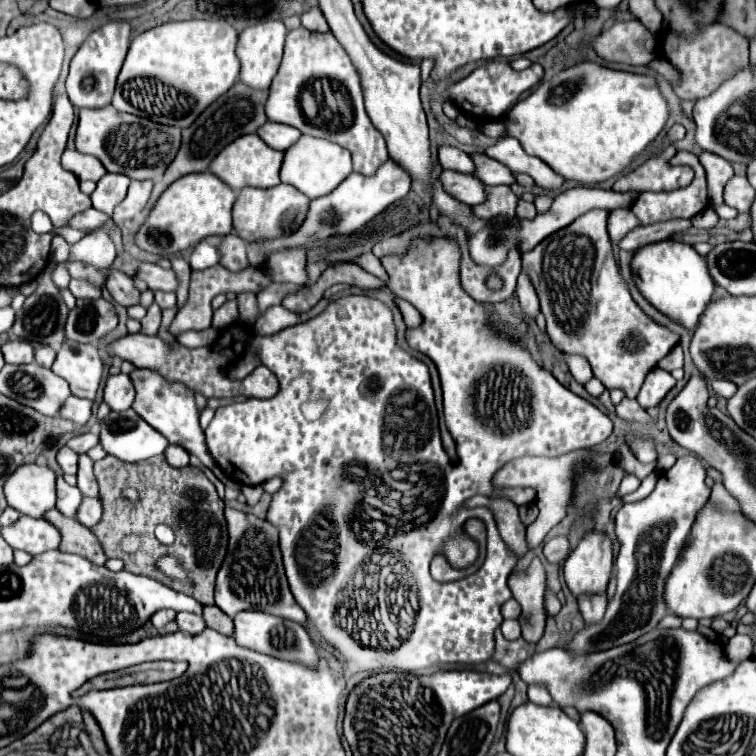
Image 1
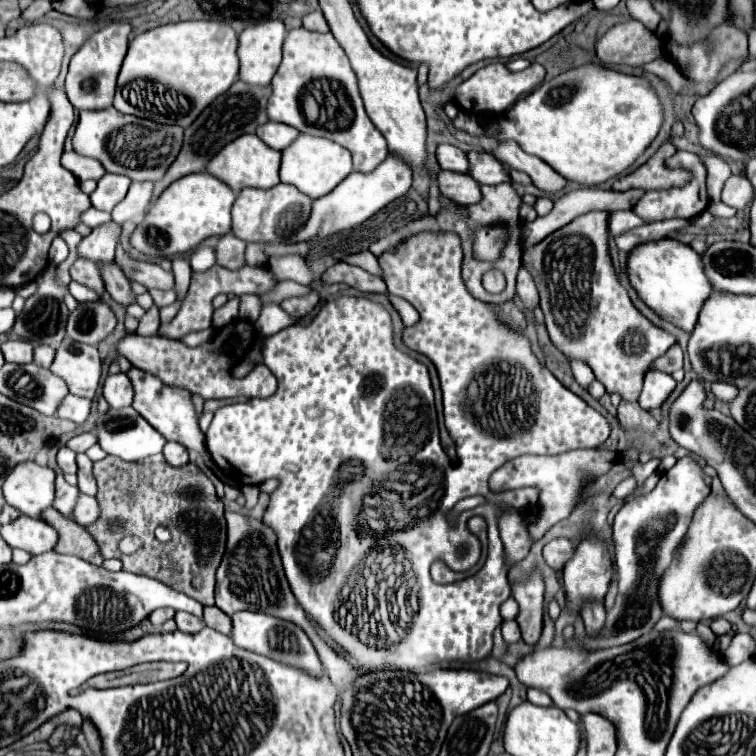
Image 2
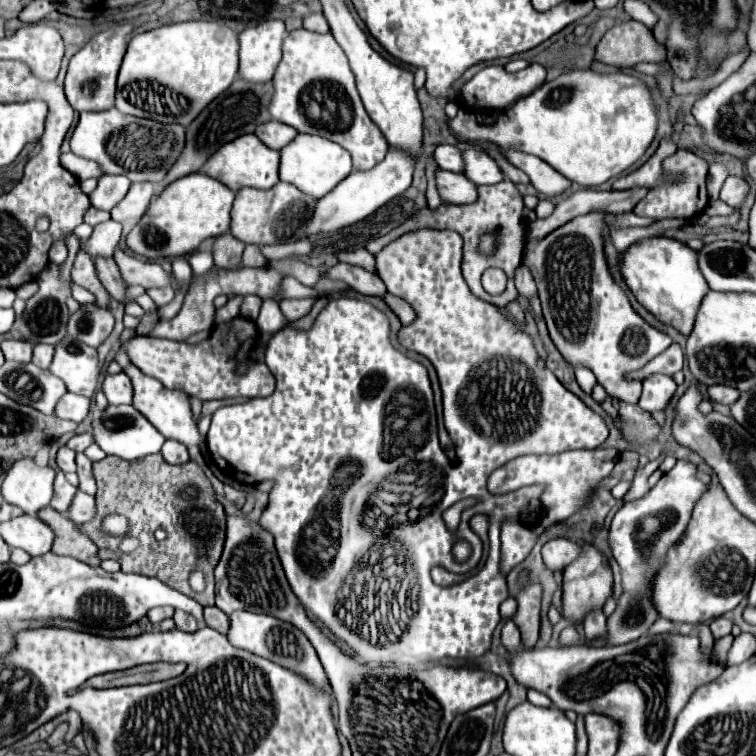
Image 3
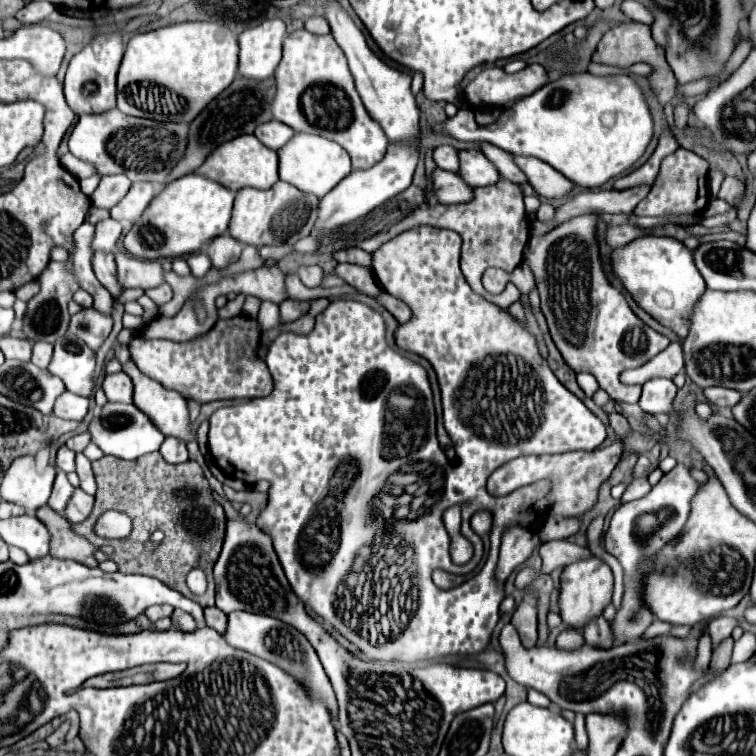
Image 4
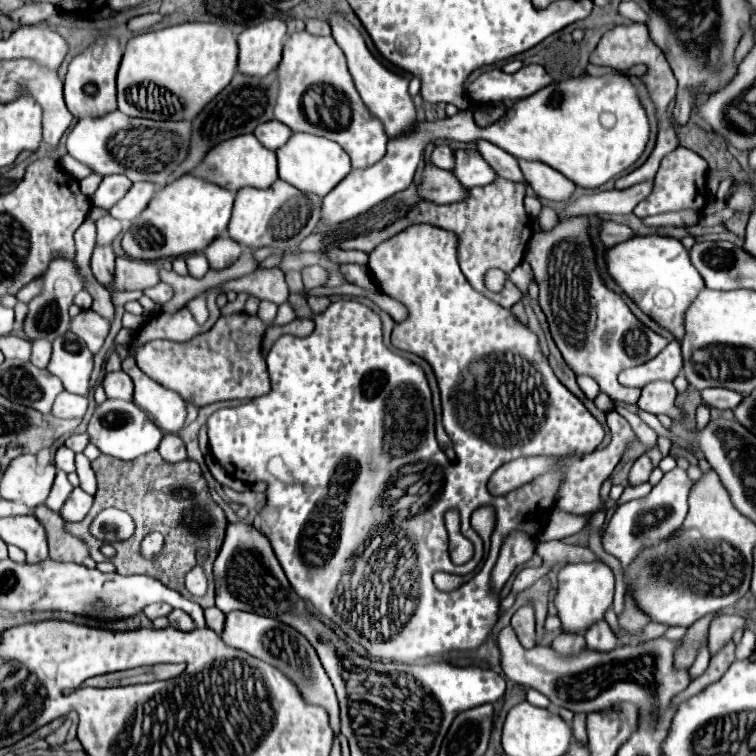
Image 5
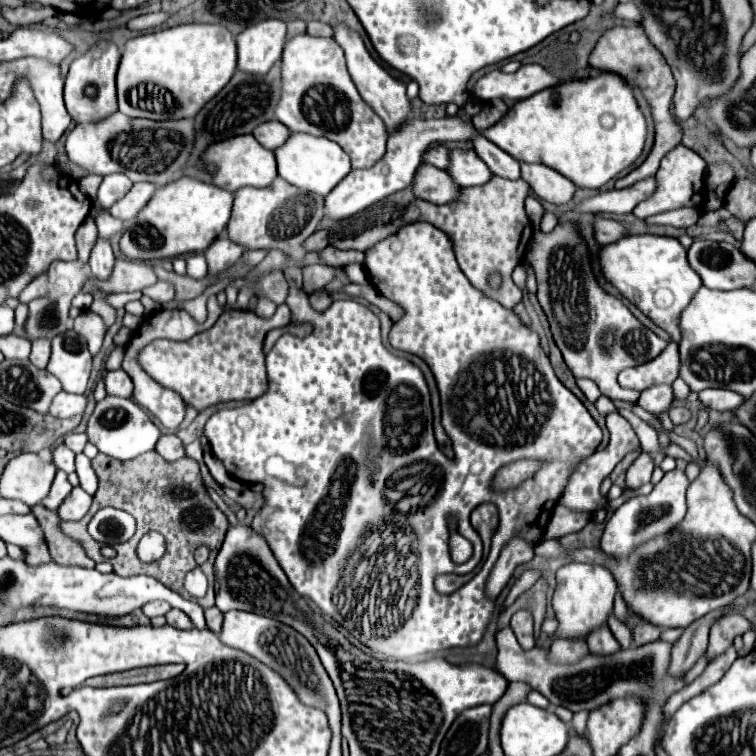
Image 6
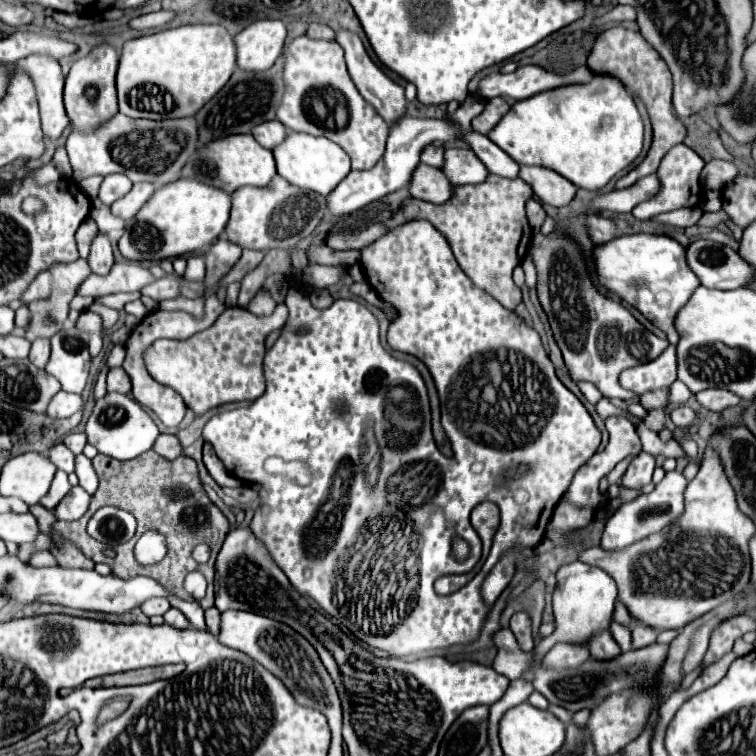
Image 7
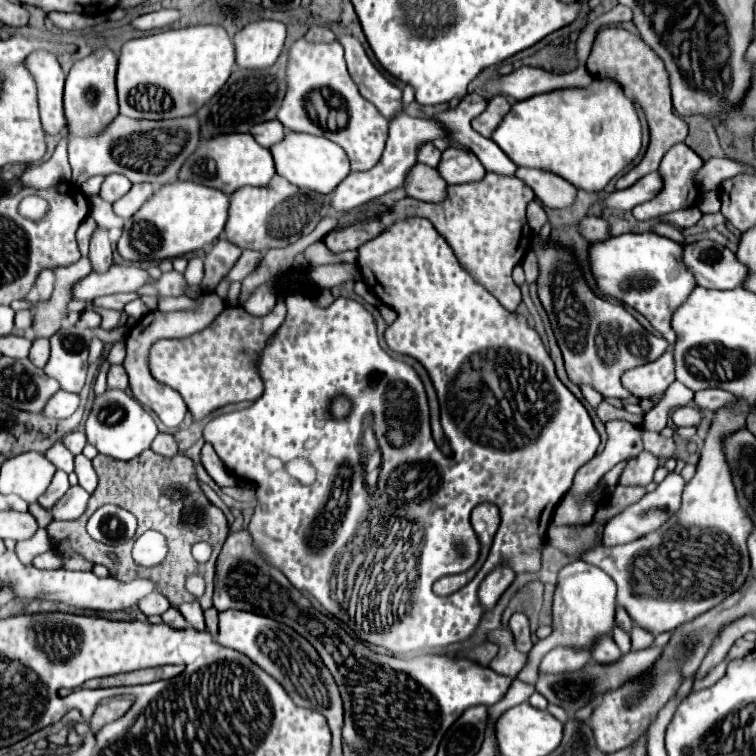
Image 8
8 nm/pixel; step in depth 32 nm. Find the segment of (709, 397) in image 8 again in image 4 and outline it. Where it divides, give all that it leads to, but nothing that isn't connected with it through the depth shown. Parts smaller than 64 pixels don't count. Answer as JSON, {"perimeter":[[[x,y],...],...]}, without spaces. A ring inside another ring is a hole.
{"perimeter":[[[720,386],[706,388],[704,394],[710,404],[718,404],[718,406],[734,406],[742,398],[740,392],[736,392],[732,388],[720,388]]]}

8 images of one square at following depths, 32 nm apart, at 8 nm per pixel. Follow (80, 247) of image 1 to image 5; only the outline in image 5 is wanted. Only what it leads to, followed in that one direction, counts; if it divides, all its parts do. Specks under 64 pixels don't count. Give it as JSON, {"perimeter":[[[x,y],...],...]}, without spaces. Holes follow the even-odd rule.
{"perimeter":[[[106,216],[106,218],[100,218],[98,220],[98,236],[96,236],[96,246],[100,244],[108,244],[112,246],[114,238],[120,234],[122,230],[122,224],[118,220],[114,220],[112,216]]]}

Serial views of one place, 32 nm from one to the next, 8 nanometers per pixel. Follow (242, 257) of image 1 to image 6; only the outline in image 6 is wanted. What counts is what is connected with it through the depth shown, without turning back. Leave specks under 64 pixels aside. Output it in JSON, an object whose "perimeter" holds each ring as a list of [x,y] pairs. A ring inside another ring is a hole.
{"perimeter":[[[226,236],[216,238],[204,250],[204,256],[208,260],[208,275],[214,277],[232,267],[234,262],[242,256],[242,252],[244,252],[244,248],[236,242],[232,242],[230,238],[226,238]]]}

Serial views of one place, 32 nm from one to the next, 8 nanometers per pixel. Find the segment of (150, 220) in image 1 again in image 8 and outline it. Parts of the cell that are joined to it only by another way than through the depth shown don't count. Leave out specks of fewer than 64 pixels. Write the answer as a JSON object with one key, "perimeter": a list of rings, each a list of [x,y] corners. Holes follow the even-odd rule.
{"perimeter":[[[176,180],[172,184],[160,186],[154,196],[140,208],[140,212],[136,212],[136,216],[132,216],[132,220],[126,220],[124,224],[124,232],[118,240],[118,252],[124,260],[128,262],[144,262],[144,260],[164,260],[164,258],[176,258],[200,248],[210,246],[220,232],[226,226],[228,220],[228,206],[230,206],[230,196],[204,186],[204,184],[196,184],[190,180]]]}

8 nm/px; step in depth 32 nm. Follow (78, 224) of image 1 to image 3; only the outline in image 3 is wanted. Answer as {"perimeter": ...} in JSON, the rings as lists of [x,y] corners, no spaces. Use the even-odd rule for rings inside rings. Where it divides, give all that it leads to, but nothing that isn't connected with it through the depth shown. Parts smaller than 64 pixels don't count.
{"perimeter":[[[94,206],[84,214],[84,222],[86,224],[90,224],[90,226],[96,226],[96,224],[100,224],[100,222],[104,222],[104,220],[108,220],[110,218],[110,212],[104,212],[104,210],[96,210]]]}

